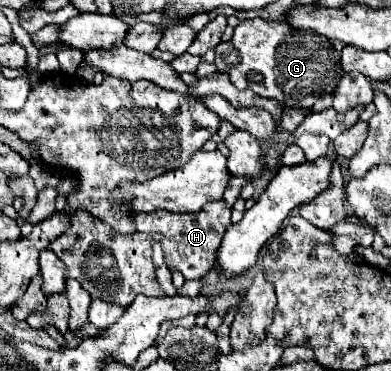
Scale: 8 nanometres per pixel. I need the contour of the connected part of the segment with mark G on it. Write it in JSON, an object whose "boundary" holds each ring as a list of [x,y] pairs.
{"boundary":[[[246,19],[236,29],[230,41],[220,43],[216,49],[214,65],[226,73],[238,89],[252,89],[260,97],[270,97],[282,105],[312,107],[320,97],[332,93],[342,79],[340,53],[332,43],[310,31],[290,29],[284,21]]]}

